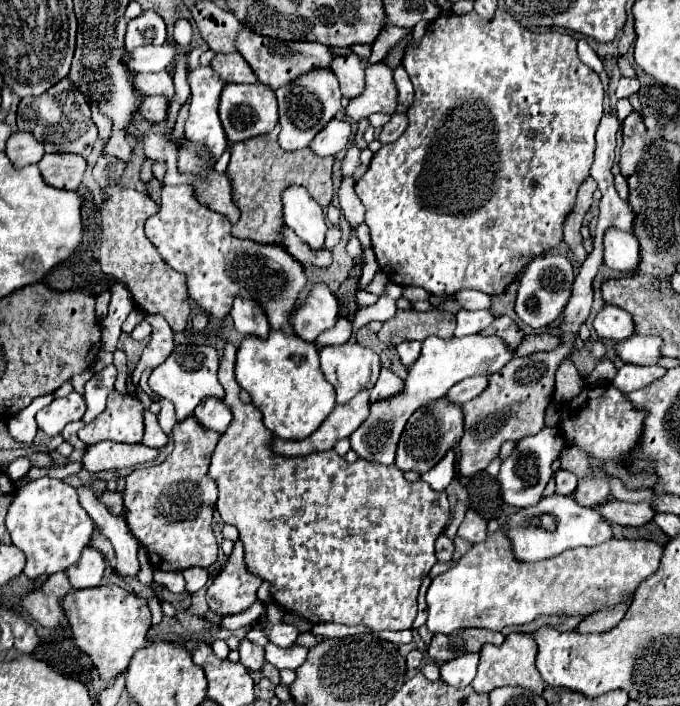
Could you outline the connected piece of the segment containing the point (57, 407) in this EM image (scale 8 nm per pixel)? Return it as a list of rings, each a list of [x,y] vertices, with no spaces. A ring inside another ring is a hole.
[[[70,392],[64,398],[54,398],[46,408],[36,412],[36,424],[48,436],[60,434],[68,422],[82,420],[86,412],[86,402],[80,394]]]

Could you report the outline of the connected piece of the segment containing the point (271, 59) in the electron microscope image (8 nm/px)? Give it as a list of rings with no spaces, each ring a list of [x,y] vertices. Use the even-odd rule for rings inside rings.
[[[242,26],[236,36],[236,50],[244,56],[244,60],[250,64],[258,80],[272,90],[276,90],[282,84],[288,84],[290,80],[298,78],[304,72],[310,72],[314,68],[328,68],[332,60],[332,52],[324,44],[314,42],[280,42],[280,38],[264,38],[260,34],[252,34],[248,26]]]

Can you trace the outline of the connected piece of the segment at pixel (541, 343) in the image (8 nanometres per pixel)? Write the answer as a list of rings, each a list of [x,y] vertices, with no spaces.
[[[532,334],[520,342],[520,346],[516,348],[516,356],[528,356],[544,350],[548,352],[548,350],[554,350],[558,344],[560,344],[560,338],[554,334]]]

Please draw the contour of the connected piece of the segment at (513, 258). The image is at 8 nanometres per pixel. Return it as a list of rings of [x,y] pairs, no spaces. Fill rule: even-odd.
[[[498,8],[492,20],[480,18],[474,10],[462,16],[454,12],[440,14],[428,24],[424,38],[416,42],[414,48],[406,50],[402,66],[414,84],[414,104],[406,112],[410,124],[396,142],[382,144],[382,148],[372,156],[366,174],[354,186],[354,192],[366,208],[366,224],[370,226],[372,248],[378,266],[390,282],[398,286],[420,286],[434,296],[450,296],[464,288],[474,288],[486,292],[488,296],[500,296],[536,256],[556,248],[562,242],[562,224],[574,210],[576,192],[580,184],[590,176],[594,162],[594,134],[604,114],[604,86],[598,74],[578,58],[574,36],[558,30],[532,32],[516,22],[514,16],[504,8]],[[530,130],[536,132],[536,138],[532,140],[526,138]]]

